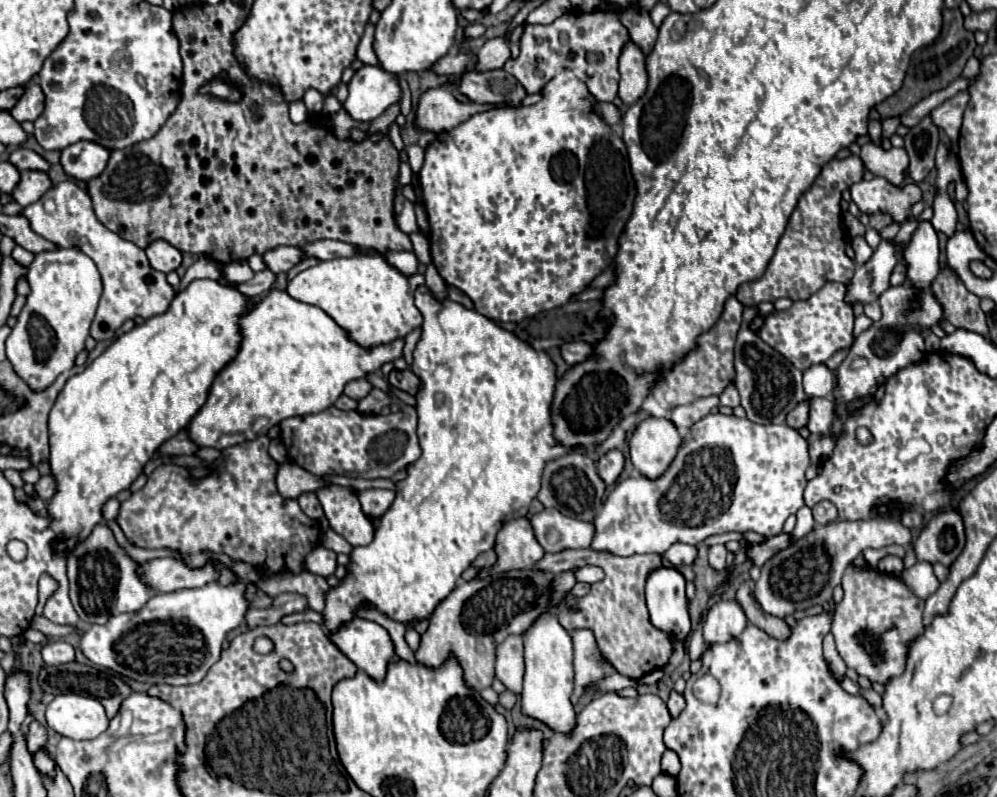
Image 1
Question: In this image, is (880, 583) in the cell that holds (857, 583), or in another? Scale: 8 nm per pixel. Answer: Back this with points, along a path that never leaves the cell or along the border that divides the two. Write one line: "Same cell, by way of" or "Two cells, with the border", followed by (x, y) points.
Same cell, by way of (869, 577)

